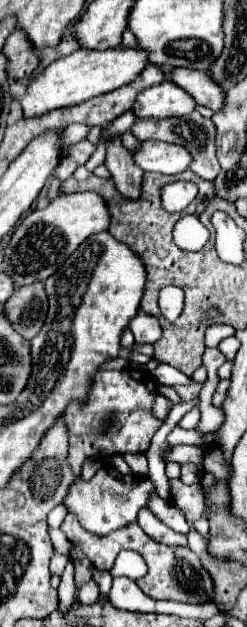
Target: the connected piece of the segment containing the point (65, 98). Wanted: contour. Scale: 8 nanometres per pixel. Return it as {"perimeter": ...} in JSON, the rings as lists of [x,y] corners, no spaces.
{"perimeter":[[[113,47],[113,49],[79,49],[69,57],[63,57],[55,63],[51,63],[41,75],[37,75],[25,97],[17,99],[23,107],[23,115],[25,117],[33,117],[33,115],[41,115],[47,113],[51,109],[57,107],[69,107],[75,103],[81,103],[85,99],[115,91],[127,83],[131,83],[133,79],[137,79],[141,75],[141,71],[149,65],[149,53],[143,47]]]}

